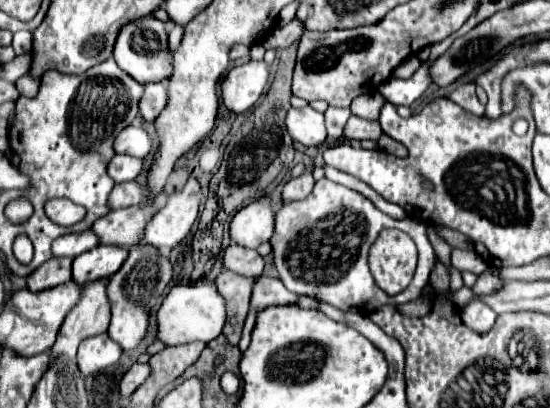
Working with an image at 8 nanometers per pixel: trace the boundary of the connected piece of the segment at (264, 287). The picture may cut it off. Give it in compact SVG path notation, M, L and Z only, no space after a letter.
M262 275L260 279L256 279L252 301L250 301L250 311L248 311L248 317L246 317L246 323L244 323L244 329L242 329L242 339L240 339L238 347L242 351L248 349L248 343L252 339L250 331L254 329L256 315L260 311L264 311L264 307L270 307L270 305L296 305L298 297L300 295L288 291L282 285L280 279L272 279L272 277L266 277L266 275Z

